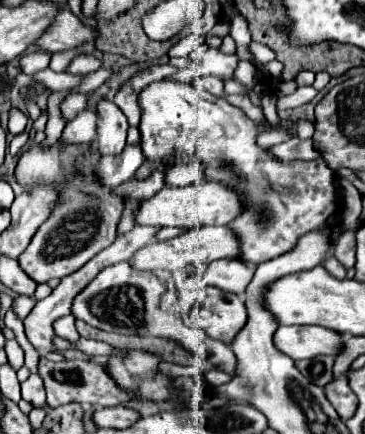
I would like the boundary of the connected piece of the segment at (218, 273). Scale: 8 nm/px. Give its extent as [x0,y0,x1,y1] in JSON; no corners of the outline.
[204,258,256,294]

